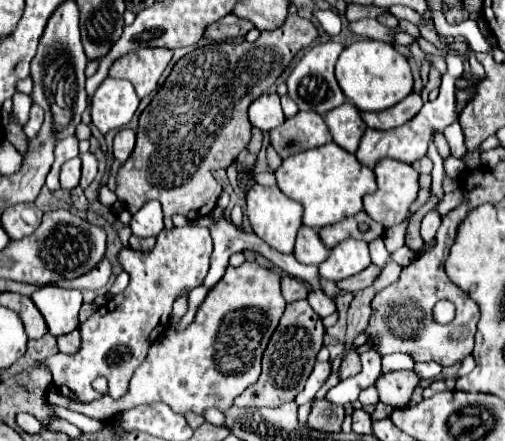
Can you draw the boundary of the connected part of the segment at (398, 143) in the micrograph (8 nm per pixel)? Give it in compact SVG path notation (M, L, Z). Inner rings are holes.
M446 56L447 72L442 75L442 83L440 83L440 95L434 99L434 101L428 101L424 103L424 107L420 109L420 113L416 117L412 117L408 123L396 127L396 129L388 129L388 131L376 131L376 129L366 129L366 133L362 135L362 141L360 141L360 147L356 151L356 157L360 159L360 163L364 163L366 167L374 167L376 161L384 159L384 157L390 157L390 159L398 159L398 161L404 161L404 163L414 163L416 159L422 159L426 155L426 149L428 149L428 141L430 141L430 135L432 131L440 131L440 129L446 129L448 125L452 125L454 121L458 121L458 113L456 113L456 89L454 89L454 83L456 83L456 77L462 75L464 71L462 56Z

